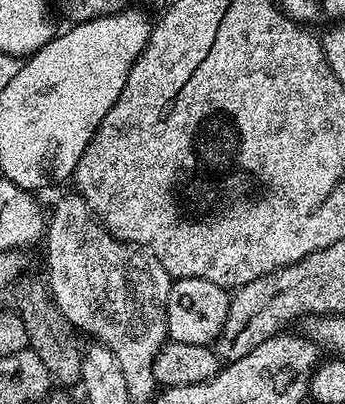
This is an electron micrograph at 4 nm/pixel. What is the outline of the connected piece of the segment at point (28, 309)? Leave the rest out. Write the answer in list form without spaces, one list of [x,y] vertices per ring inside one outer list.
[[[25,279],[16,286],[17,305],[16,312],[20,313],[23,319],[23,327],[27,327],[27,339],[29,348],[39,355],[43,367],[47,367],[50,378],[57,381],[58,386],[77,385],[81,380],[81,355],[82,346],[77,346],[78,334],[75,332],[69,320],[61,314],[59,307],[53,302],[53,294],[49,292],[46,282],[29,281]]]

